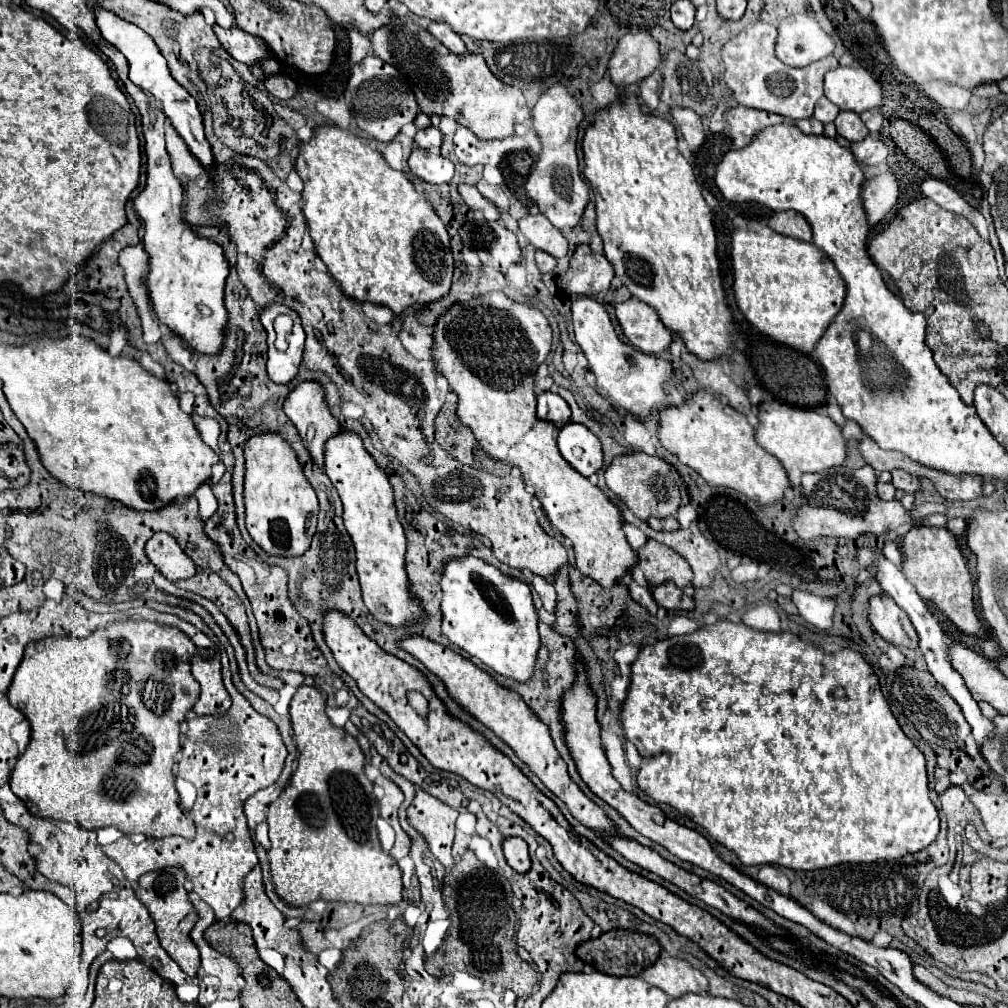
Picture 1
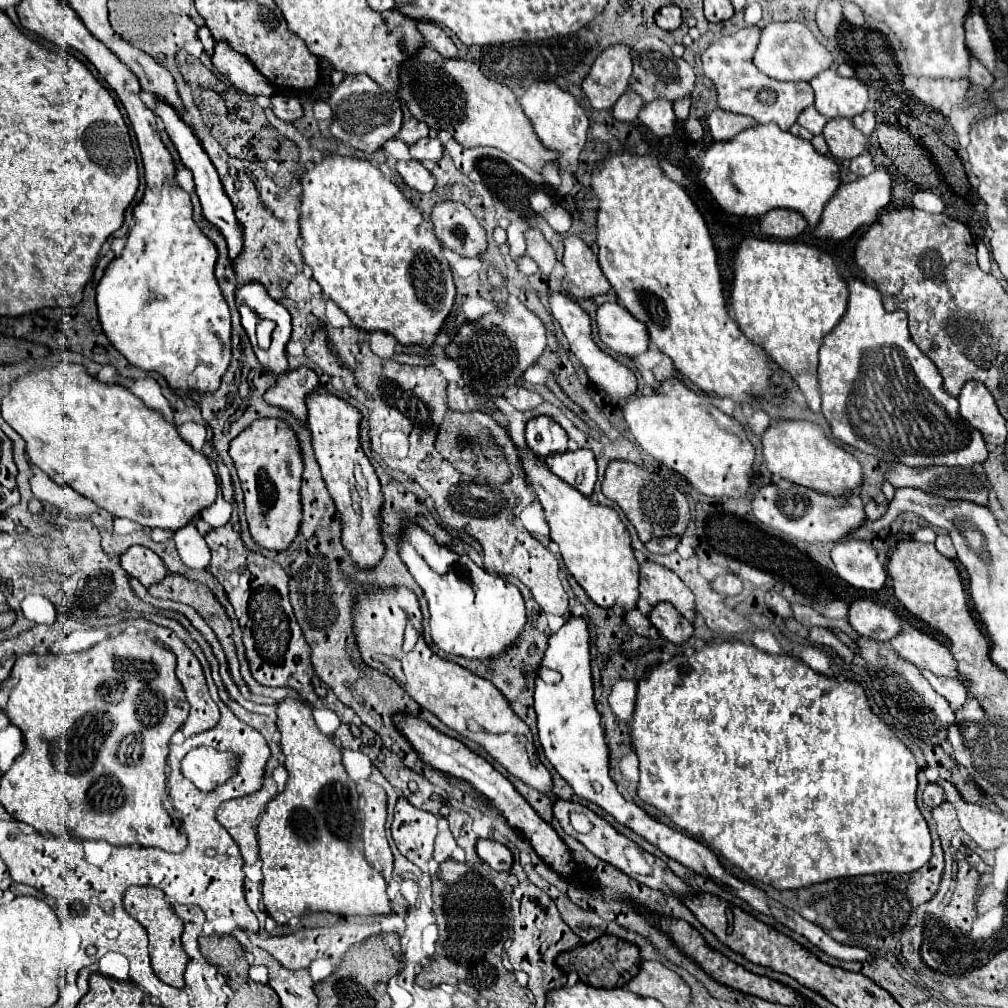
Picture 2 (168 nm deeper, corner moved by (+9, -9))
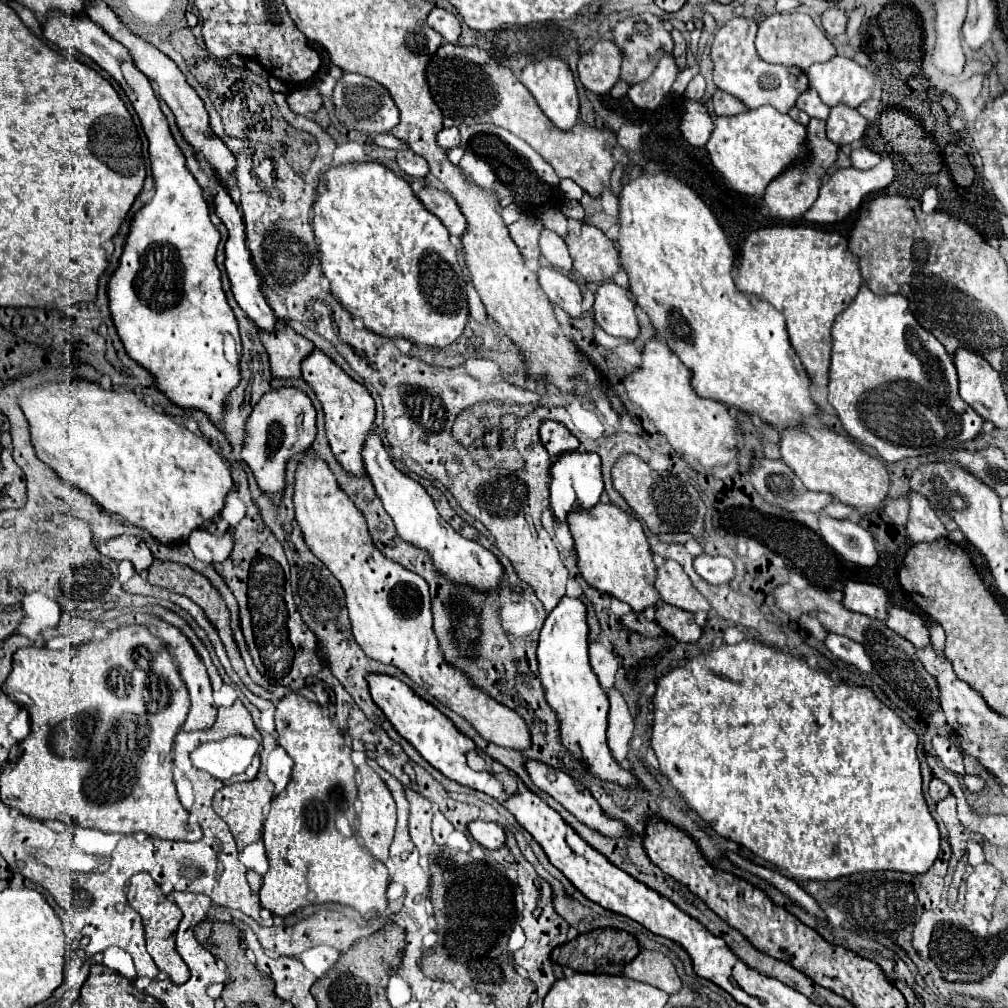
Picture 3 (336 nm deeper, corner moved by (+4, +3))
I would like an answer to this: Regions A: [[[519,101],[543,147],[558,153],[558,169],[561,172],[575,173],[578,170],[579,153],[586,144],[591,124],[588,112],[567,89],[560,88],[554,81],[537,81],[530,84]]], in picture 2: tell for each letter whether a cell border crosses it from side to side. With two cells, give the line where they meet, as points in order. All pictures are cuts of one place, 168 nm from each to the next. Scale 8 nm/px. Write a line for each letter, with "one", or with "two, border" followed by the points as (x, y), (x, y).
A: one

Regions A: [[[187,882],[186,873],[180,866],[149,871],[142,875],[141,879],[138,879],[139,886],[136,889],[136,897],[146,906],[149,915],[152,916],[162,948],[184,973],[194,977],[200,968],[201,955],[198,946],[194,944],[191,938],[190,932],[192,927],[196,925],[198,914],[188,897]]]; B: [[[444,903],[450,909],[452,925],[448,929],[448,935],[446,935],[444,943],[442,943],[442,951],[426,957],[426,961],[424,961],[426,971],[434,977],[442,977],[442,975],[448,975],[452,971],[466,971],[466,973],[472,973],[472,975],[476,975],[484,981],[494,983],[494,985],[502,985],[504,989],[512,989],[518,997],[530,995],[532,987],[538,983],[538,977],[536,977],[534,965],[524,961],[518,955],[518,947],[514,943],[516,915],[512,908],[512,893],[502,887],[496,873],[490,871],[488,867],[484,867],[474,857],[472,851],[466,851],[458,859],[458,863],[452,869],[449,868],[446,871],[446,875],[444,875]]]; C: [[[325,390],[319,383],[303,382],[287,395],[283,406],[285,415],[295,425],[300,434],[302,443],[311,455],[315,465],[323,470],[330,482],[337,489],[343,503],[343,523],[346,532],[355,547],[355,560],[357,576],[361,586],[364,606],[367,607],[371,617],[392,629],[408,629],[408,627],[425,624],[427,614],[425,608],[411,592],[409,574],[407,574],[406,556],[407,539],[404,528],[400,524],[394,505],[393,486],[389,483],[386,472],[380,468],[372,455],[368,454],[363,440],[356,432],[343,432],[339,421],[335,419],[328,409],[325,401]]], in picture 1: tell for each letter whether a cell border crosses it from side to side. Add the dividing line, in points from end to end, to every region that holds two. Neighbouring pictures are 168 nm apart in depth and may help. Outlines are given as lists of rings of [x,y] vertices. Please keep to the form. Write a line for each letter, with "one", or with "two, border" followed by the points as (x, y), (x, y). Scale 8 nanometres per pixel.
A: one
B: one
C: two, border (341, 431), (333, 435), (325, 443), (324, 470)

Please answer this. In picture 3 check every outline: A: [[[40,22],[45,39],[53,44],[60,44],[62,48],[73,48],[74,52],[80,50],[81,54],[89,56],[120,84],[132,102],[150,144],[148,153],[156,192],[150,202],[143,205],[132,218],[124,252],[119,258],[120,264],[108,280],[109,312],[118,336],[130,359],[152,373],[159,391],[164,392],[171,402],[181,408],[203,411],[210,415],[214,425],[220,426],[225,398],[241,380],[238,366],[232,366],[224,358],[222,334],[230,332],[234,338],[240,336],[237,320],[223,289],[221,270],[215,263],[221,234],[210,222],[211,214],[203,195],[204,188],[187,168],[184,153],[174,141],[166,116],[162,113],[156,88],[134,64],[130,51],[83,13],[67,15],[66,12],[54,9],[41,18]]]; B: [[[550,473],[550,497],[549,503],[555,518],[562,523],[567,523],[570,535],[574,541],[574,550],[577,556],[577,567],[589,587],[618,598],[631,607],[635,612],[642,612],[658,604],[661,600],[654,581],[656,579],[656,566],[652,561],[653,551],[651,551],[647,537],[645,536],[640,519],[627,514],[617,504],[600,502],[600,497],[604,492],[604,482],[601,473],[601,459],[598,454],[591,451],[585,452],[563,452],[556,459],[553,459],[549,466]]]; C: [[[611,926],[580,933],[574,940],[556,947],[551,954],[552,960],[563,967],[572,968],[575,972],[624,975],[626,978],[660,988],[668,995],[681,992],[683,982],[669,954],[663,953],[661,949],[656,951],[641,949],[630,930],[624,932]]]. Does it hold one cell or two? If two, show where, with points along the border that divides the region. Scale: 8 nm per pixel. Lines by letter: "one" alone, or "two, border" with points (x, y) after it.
A: one
B: two, border (599, 501), (589, 508), (570, 511), (566, 515), (565, 522)
C: two, border (640, 948), (637, 954), (623, 967), (620, 972), (621, 974)

